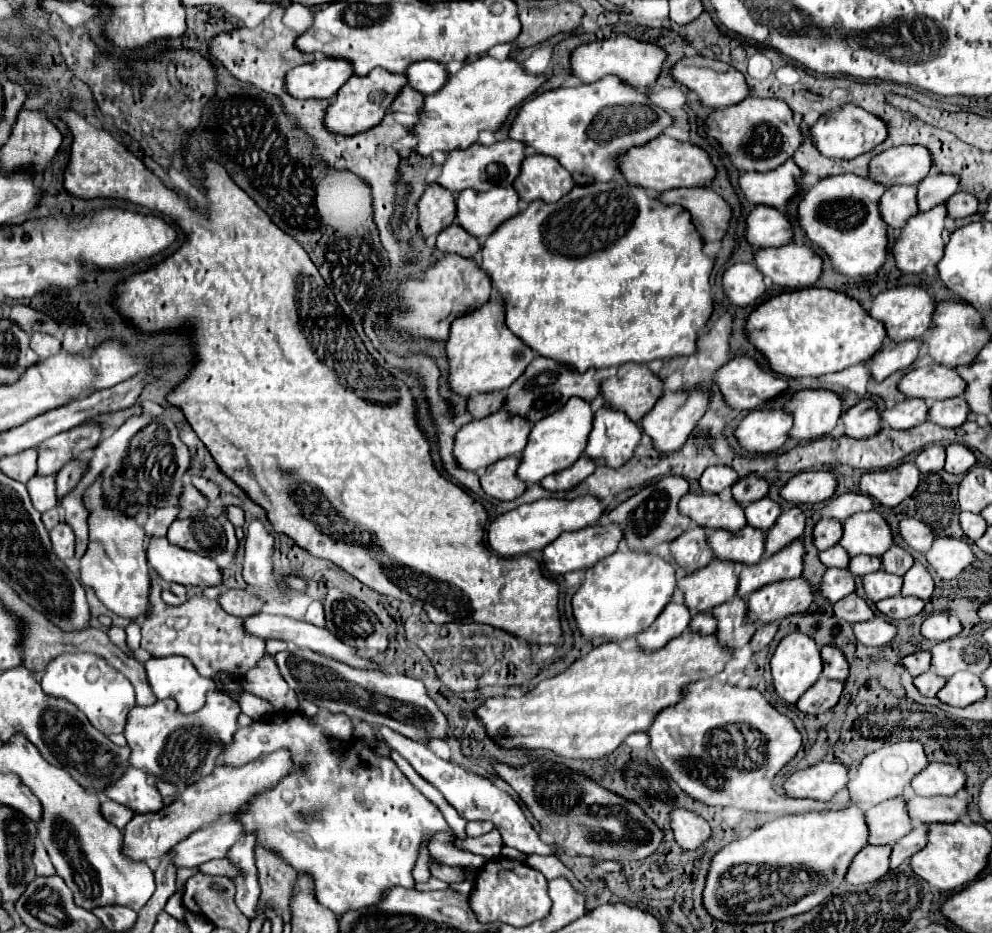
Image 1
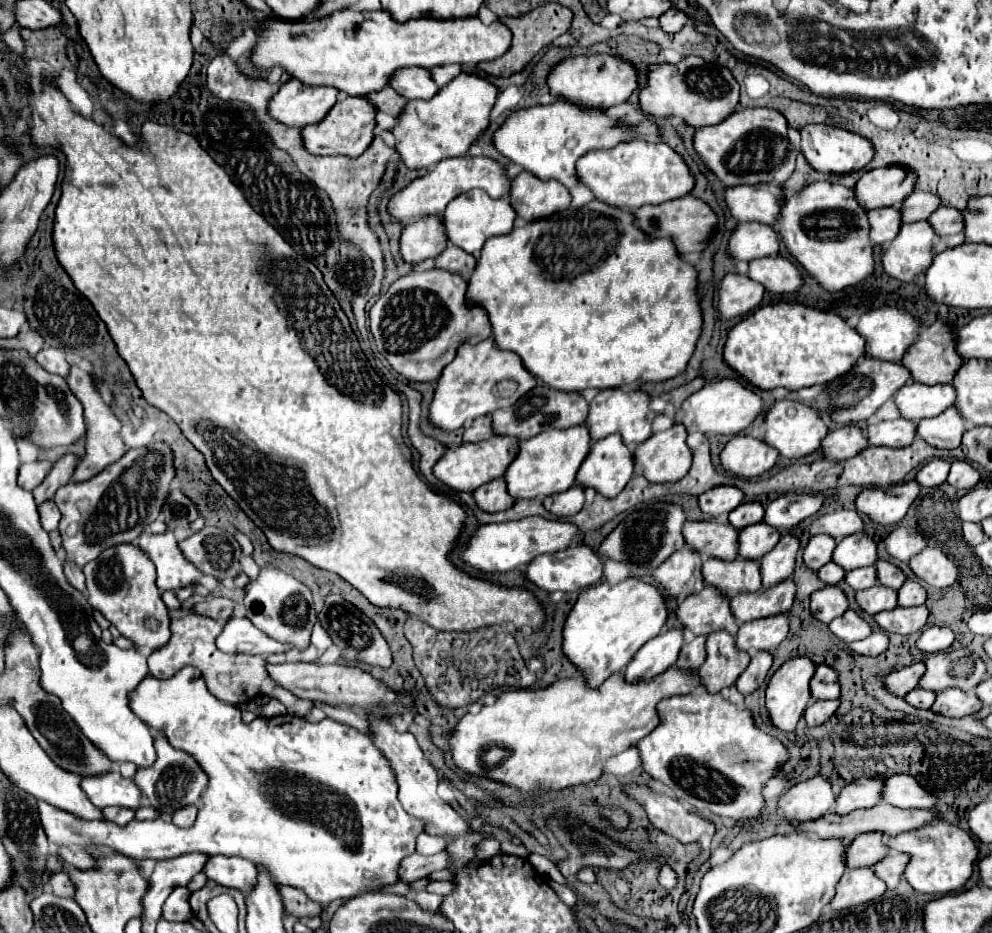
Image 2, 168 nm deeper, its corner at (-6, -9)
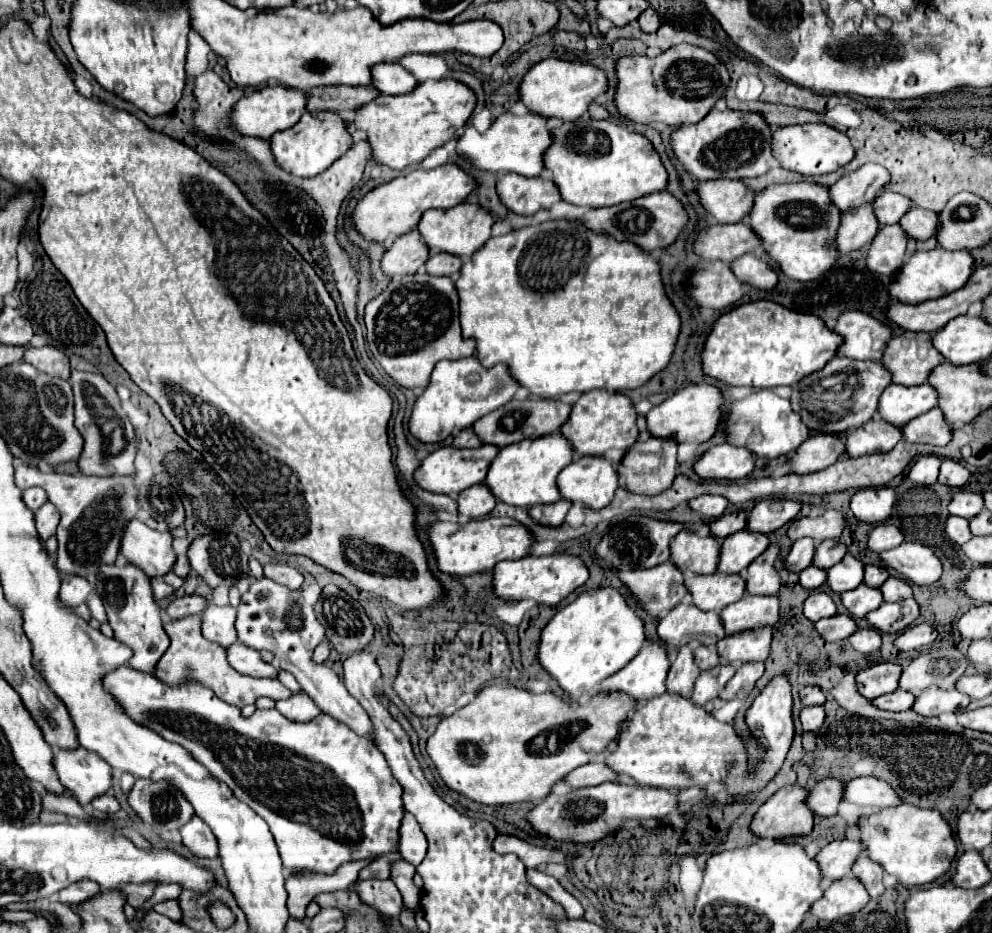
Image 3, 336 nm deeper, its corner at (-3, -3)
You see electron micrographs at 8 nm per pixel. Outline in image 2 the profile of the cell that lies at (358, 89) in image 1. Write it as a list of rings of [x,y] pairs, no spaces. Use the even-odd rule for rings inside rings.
[[[347,96],[343,102],[337,102],[319,124],[303,128],[301,140],[303,140],[305,150],[313,156],[337,156],[339,154],[339,156],[355,158],[369,148],[373,140],[373,128],[375,128],[375,108],[367,106],[365,98],[361,96],[357,98]]]

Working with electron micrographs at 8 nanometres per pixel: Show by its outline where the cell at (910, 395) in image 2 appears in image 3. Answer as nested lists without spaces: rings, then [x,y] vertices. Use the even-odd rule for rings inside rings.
[[[928,382],[914,388],[890,384],[880,396],[878,412],[886,422],[904,426],[912,418],[932,410],[934,406],[936,406],[936,392],[932,390],[932,386],[928,386]]]

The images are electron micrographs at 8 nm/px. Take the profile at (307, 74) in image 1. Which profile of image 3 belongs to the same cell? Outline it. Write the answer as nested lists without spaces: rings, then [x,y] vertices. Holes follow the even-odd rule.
[[[272,84],[256,92],[250,92],[242,100],[238,100],[238,104],[232,110],[232,122],[236,124],[240,134],[258,136],[258,138],[268,140],[272,138],[272,134],[292,128],[302,118],[302,112],[304,112],[304,92],[284,88],[280,84]]]

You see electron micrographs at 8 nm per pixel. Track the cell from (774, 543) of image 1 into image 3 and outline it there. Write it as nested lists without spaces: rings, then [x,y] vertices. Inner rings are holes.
[[[772,542],[764,554],[760,554],[748,568],[746,568],[746,592],[756,596],[770,596],[778,594],[782,582],[776,570],[776,560],[780,556],[780,546]]]

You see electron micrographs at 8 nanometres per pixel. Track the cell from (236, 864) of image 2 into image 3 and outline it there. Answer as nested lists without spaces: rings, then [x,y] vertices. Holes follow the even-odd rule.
[[[194,816],[190,818],[188,824],[184,824],[180,828],[182,834],[182,842],[184,846],[198,858],[208,858],[208,860],[216,860],[218,856],[218,846],[216,846],[216,836],[212,834],[212,830],[208,830],[208,824]]]

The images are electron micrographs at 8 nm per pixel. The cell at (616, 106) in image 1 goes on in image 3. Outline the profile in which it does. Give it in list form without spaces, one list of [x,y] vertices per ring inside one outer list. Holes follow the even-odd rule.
[[[530,110],[524,114],[504,112],[484,134],[480,134],[474,126],[466,126],[464,134],[458,140],[458,152],[464,154],[476,168],[486,172],[516,172],[522,176],[540,176],[544,172],[544,164],[540,162],[540,158],[552,144],[552,136],[548,134],[548,120],[550,118],[532,114]]]

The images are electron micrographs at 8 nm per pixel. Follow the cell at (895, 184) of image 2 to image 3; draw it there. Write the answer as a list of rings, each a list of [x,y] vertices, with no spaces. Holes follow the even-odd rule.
[[[864,164],[862,168],[848,172],[834,186],[830,186],[830,198],[842,212],[858,208],[876,200],[888,184],[888,178],[890,176],[884,166]]]

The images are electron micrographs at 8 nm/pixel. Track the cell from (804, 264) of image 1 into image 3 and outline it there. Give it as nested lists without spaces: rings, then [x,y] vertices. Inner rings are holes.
[[[744,254],[744,256],[736,258],[730,264],[730,268],[744,284],[750,284],[754,288],[772,290],[778,284],[778,274],[774,272],[774,268],[768,262],[756,258],[752,254]]]

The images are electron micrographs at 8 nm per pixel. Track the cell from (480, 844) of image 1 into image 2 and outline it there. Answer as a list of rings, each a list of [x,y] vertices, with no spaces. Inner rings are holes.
[[[415,852],[409,854],[405,860],[401,860],[397,872],[401,882],[413,882],[443,868],[447,868],[447,852],[439,852],[435,856],[421,856]]]

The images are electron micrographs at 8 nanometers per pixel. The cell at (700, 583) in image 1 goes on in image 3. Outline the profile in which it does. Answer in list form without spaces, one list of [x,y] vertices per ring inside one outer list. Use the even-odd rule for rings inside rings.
[[[682,602],[664,614],[658,624],[658,636],[672,646],[690,644],[694,640],[710,646],[724,638],[724,626],[720,626],[720,616],[716,612],[708,614],[704,610],[696,610],[692,602]]]

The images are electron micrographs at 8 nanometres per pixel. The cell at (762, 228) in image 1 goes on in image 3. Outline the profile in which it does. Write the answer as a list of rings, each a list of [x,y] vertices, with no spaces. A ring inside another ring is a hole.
[[[714,224],[708,226],[694,244],[694,250],[702,260],[722,260],[732,262],[742,254],[760,248],[760,236],[746,224]]]

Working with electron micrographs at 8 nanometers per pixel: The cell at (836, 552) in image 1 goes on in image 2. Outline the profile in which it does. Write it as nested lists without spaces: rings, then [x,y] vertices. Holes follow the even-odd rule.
[[[825,564],[823,568],[819,568],[819,572],[817,572],[817,578],[823,582],[823,584],[827,584],[827,586],[835,586],[835,584],[839,584],[841,580],[843,580],[843,576],[845,576],[845,570],[843,568],[839,568],[837,564]]]

